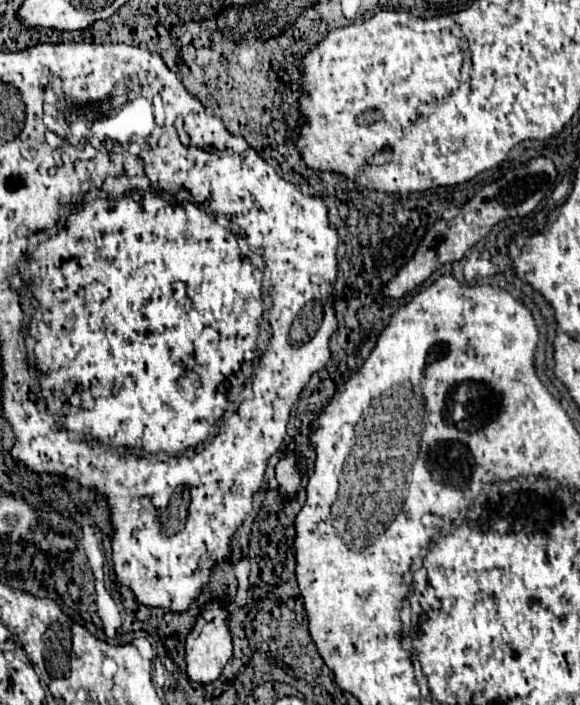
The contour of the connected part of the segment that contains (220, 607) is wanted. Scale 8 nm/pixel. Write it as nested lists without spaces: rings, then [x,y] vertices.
[[[221,601],[207,603],[201,617],[197,619],[195,627],[187,635],[185,663],[187,663],[187,677],[191,681],[213,683],[221,675],[225,663],[231,659],[233,647],[231,647],[231,631],[227,627],[227,617],[229,617],[229,611]]]

